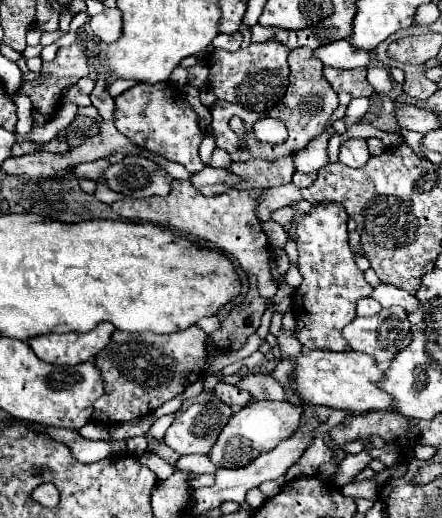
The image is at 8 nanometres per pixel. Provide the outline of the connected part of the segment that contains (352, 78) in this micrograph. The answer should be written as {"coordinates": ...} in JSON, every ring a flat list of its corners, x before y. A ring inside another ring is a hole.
{"coordinates":[[323,67,323,73,327,81,333,85,337,93,347,91,351,97,371,97,373,87,367,81,365,69,353,69,353,71,341,71,333,67]]}

